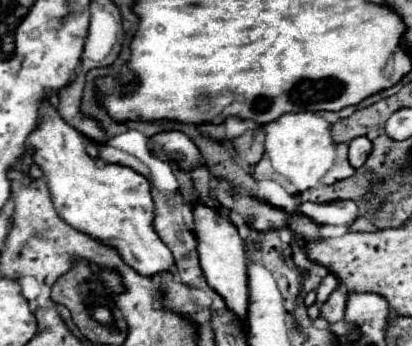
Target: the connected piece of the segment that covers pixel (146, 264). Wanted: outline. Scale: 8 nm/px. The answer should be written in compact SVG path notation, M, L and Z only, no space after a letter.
M50 103L42 105L40 125L28 137L28 143L36 149L34 161L48 179L54 209L68 225L116 247L122 259L140 275L156 275L170 269L174 259L154 229L156 205L150 181L144 175L124 165L102 165L88 157L82 147L82 135L60 119Z

